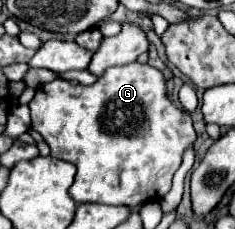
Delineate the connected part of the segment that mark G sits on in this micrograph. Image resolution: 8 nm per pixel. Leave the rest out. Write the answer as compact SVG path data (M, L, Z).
M127 64L109 68L93 86L69 84L61 78L37 88L35 98L29 102L31 128L37 130L51 148L53 158L67 160L77 166L75 182L69 196L77 204L97 202L111 206L139 208L145 200L159 200L171 190L171 180L181 166L183 154L197 140L191 116L175 106L167 96L163 74L149 64Z

